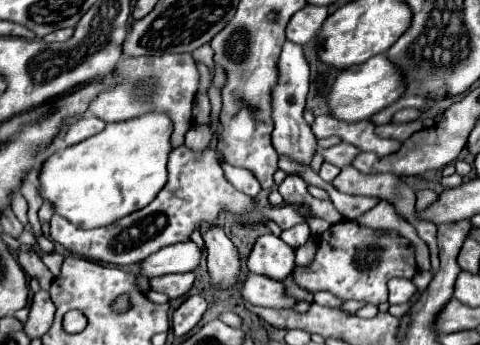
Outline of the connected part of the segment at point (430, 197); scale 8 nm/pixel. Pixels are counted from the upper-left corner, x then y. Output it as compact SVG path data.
M423 189L423 191L417 191L417 207L419 209L425 209L427 205L431 205L439 195L431 189Z

